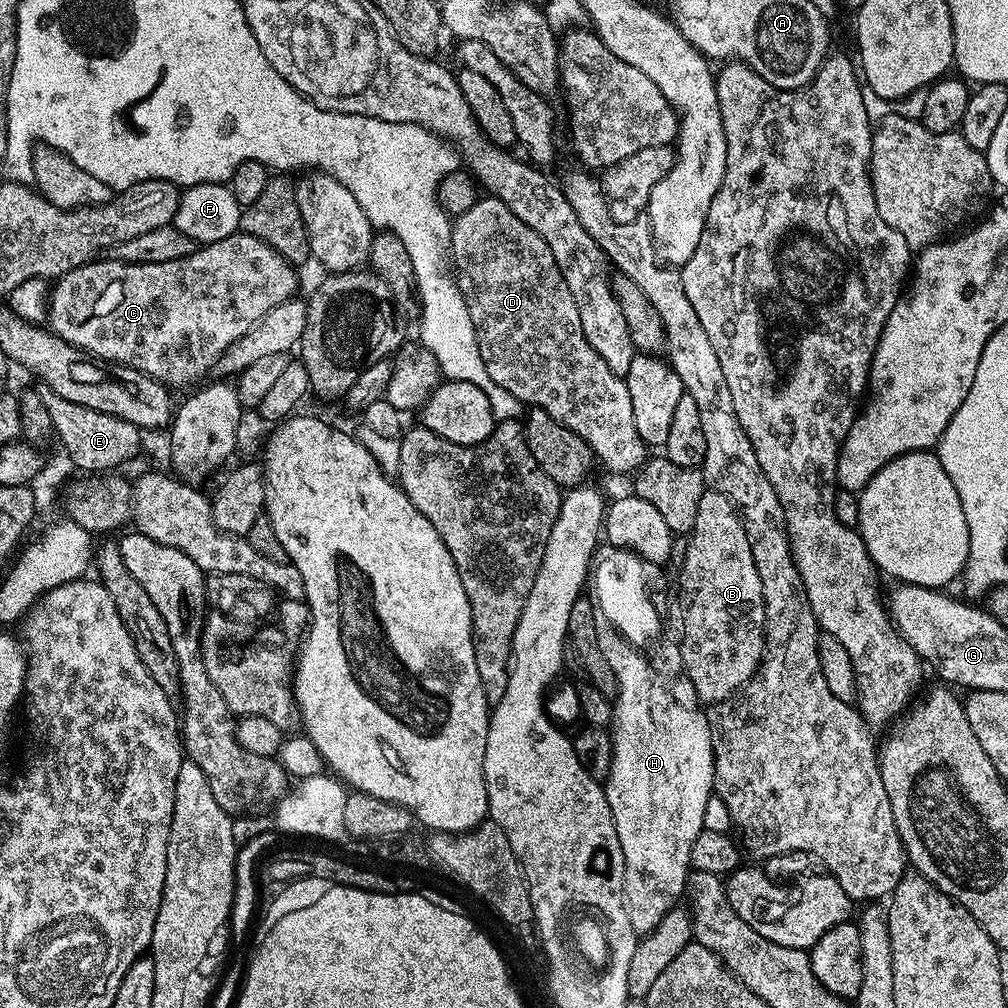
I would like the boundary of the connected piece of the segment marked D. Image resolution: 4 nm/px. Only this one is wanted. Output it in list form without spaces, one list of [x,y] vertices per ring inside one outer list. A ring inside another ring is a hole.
[[[485,195],[476,200],[470,210],[466,210],[465,213],[452,220],[450,264],[454,269],[456,285],[460,287],[466,306],[470,310],[470,322],[474,322],[478,350],[482,350],[482,362],[486,362],[486,370],[489,372],[490,378],[494,378],[494,382],[498,382],[498,386],[502,386],[502,390],[510,390],[510,394],[517,396],[525,405],[546,410],[546,414],[550,414],[550,418],[554,418],[562,426],[574,430],[574,434],[581,436],[590,445],[595,459],[599,463],[601,460],[610,471],[632,474],[642,467],[645,460],[649,459],[650,449],[644,443],[642,434],[638,434],[638,422],[634,422],[634,402],[630,402],[627,379],[623,376],[616,376],[614,370],[610,370],[610,366],[606,366],[604,359],[594,350],[594,346],[590,346],[590,342],[586,342],[578,302],[574,302],[574,294],[570,294],[570,286],[566,286],[566,278],[562,278],[562,270],[558,266],[558,262],[554,262],[554,254],[550,250],[550,246],[546,246],[544,239],[534,230],[530,230],[530,226],[526,226],[526,222],[522,222],[522,218],[518,218],[518,214],[514,214],[514,210],[510,210],[510,206],[506,206],[506,202],[497,200],[494,196]]]

